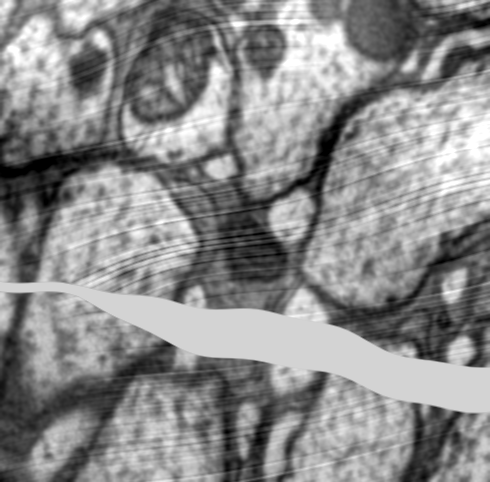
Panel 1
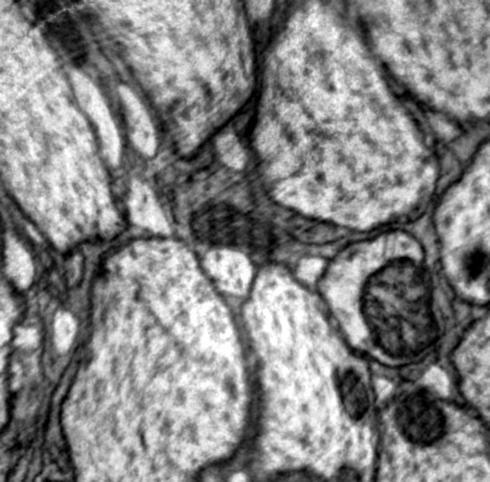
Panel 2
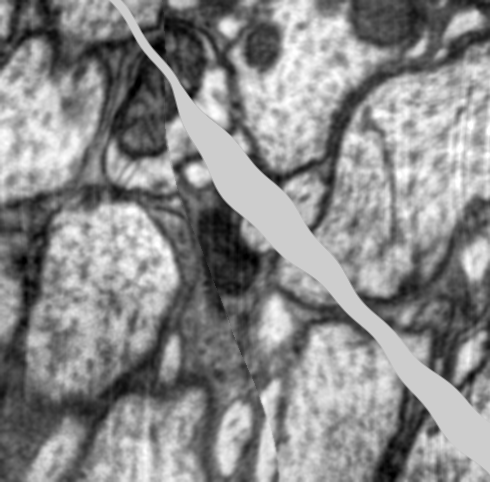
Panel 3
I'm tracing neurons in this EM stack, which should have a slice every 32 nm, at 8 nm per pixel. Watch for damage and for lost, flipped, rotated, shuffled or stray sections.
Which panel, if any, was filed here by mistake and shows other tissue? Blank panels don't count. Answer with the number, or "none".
none

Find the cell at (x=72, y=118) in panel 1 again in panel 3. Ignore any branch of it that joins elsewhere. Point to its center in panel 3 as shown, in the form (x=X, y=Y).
(x=42, y=125)

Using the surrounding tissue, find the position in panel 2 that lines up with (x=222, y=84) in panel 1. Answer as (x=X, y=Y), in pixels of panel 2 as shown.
(x=351, y=325)

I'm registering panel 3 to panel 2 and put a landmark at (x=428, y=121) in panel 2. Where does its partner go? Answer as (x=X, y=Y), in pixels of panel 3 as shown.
(x=26, y=255)

